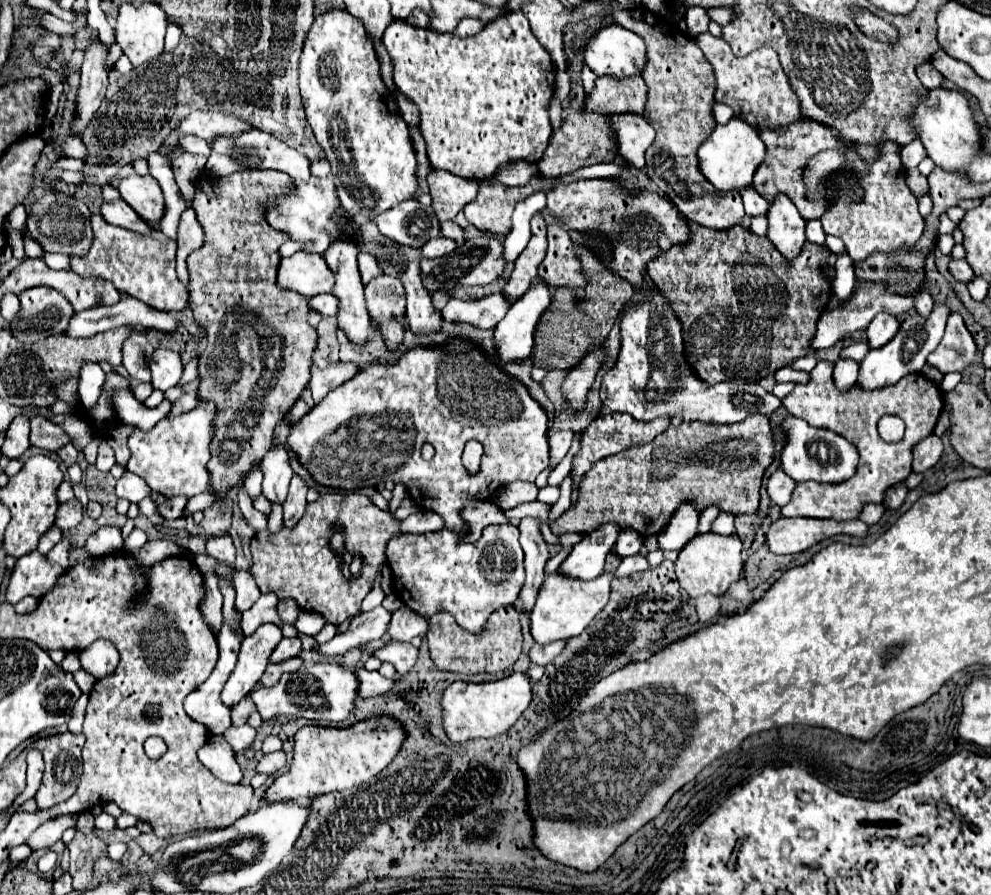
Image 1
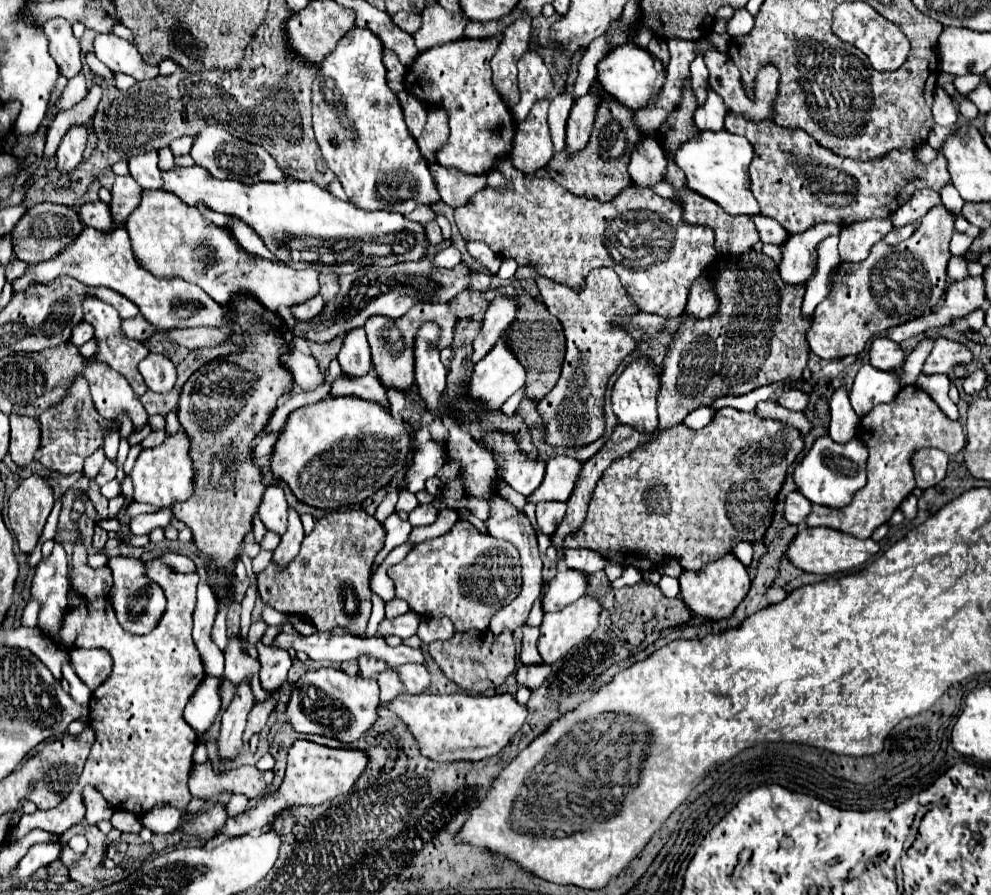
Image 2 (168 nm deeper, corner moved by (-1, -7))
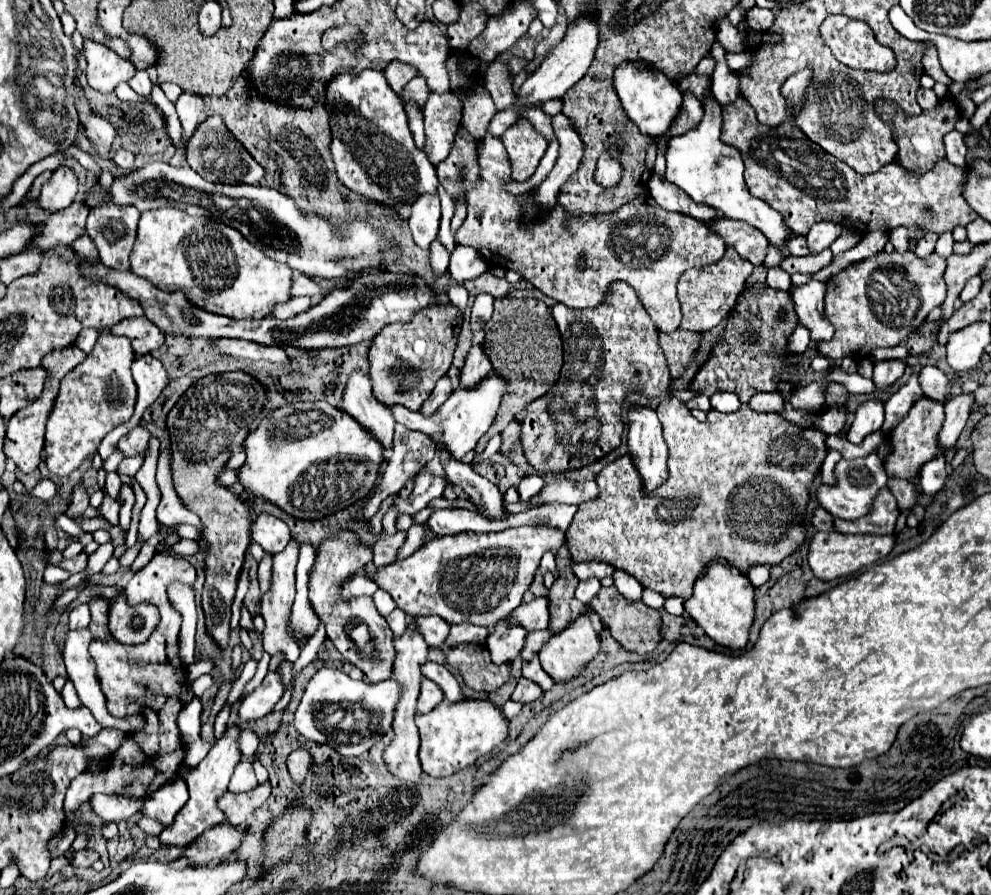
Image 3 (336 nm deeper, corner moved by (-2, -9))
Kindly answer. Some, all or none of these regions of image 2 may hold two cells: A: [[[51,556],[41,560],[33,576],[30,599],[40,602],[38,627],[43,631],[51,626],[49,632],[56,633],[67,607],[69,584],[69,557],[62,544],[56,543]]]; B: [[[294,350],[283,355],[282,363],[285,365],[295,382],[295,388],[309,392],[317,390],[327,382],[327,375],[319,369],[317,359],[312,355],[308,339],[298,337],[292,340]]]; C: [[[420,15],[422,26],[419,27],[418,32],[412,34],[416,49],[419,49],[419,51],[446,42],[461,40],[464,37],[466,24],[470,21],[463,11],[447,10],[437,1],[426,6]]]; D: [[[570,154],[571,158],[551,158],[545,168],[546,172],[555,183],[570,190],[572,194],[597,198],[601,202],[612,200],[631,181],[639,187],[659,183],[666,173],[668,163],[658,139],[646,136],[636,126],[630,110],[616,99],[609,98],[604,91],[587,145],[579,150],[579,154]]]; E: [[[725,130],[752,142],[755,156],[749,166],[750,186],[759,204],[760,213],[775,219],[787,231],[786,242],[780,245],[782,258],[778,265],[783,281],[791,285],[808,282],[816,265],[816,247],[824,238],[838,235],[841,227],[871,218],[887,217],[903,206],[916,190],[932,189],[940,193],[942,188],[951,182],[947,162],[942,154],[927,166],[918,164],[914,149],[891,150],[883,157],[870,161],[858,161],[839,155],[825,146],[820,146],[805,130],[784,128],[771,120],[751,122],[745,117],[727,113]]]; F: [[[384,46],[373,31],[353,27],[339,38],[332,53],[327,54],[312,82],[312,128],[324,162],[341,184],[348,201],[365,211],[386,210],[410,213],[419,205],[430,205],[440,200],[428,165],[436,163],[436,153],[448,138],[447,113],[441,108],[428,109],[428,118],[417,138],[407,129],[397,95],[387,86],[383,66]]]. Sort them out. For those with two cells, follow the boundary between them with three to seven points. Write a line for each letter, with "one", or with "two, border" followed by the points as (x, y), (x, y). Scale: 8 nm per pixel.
A: one
B: one
C: one
D: two, border (646, 136), (631, 150), (627, 171), (632, 180)
E: two, border (840, 227), (831, 222), (822, 222), (815, 223), (802, 232), (788, 234)
F: two, border (416, 138), (419, 153), (428, 164)

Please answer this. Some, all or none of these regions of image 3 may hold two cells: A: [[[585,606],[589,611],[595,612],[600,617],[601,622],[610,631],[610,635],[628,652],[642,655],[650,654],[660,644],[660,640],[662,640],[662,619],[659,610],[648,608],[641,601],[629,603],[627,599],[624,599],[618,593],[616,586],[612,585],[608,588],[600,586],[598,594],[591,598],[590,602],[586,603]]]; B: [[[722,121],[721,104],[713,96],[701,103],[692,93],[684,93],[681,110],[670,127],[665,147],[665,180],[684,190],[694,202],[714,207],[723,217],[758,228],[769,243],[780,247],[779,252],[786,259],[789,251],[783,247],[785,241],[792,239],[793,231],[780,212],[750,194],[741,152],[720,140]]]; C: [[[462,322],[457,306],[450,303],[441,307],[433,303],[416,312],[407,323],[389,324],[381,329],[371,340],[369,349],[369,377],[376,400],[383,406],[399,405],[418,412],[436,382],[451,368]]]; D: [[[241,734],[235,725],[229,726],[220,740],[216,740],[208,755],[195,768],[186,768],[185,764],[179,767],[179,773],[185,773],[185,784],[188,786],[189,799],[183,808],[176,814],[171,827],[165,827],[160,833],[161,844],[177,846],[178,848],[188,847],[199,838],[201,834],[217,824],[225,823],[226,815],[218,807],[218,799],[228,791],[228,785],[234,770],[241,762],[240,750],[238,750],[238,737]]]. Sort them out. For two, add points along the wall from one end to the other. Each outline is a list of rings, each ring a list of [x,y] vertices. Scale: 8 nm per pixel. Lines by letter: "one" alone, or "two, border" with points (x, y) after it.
A: one
B: two, border (703, 103), (703, 115), (694, 127), (681, 135), (669, 136)
C: one
D: one

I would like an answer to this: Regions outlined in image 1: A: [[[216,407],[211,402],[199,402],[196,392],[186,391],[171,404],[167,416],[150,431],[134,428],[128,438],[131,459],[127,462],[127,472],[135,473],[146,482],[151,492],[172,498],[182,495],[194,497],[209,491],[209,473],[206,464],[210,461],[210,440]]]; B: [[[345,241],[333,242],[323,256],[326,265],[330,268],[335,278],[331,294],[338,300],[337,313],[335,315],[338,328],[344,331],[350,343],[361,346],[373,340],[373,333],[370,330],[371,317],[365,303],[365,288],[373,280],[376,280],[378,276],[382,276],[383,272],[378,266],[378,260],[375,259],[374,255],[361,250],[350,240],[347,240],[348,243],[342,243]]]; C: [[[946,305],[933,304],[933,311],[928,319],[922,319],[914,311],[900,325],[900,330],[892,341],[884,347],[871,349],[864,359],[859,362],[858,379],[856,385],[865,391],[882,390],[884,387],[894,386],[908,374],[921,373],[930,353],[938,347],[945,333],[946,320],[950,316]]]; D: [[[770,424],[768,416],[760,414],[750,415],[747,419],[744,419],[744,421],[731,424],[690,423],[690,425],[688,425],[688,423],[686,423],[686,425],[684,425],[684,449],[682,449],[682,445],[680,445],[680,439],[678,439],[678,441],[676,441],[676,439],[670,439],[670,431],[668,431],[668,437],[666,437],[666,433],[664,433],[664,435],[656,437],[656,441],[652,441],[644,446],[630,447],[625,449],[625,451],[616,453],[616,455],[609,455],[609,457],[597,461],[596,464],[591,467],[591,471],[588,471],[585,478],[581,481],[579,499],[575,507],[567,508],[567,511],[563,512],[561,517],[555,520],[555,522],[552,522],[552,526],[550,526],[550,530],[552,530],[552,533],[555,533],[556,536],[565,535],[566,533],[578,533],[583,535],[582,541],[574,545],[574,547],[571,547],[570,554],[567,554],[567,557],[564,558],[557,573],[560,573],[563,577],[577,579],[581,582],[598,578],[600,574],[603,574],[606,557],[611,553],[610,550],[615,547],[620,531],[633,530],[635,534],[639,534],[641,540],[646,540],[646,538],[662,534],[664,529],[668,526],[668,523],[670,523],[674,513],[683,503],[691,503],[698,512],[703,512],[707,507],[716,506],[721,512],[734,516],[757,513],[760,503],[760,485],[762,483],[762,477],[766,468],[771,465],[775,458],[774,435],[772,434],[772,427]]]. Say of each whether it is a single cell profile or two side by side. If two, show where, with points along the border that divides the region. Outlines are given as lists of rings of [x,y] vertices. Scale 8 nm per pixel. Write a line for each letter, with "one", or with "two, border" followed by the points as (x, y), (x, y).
A: two, border (199, 402), (192, 410), (174, 417), (166, 417)
B: two, border (360, 249), (356, 259), (358, 262), (358, 278), (364, 288)
C: one
D: two, border (620, 530), (614, 524), (607, 523), (591, 533), (583, 535)

